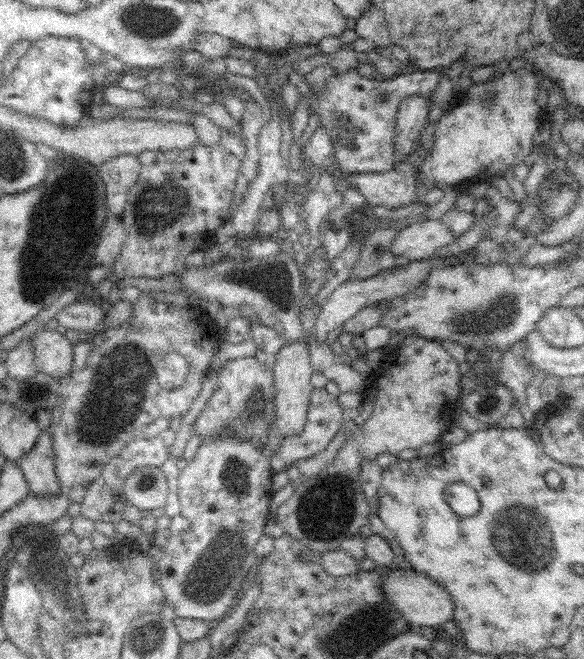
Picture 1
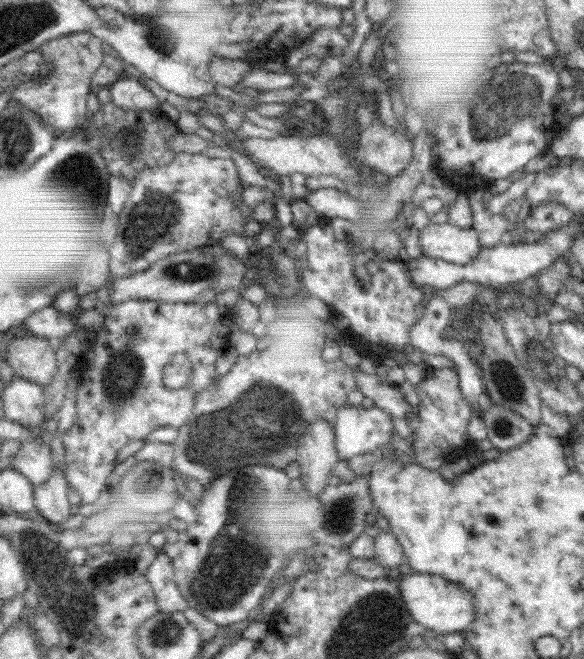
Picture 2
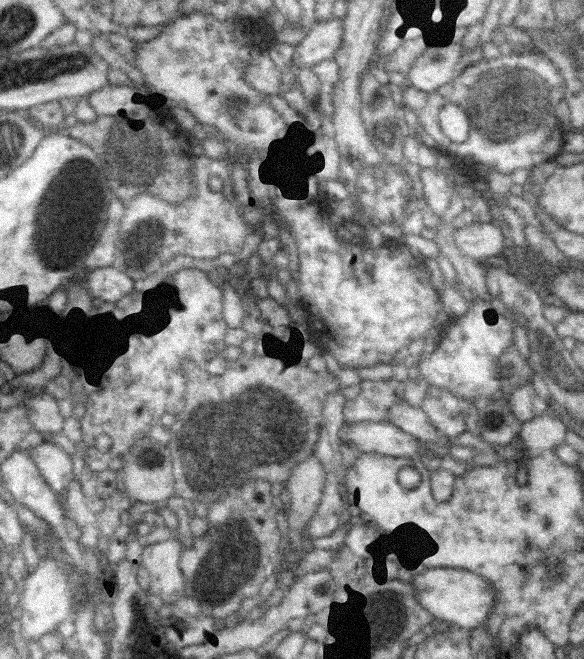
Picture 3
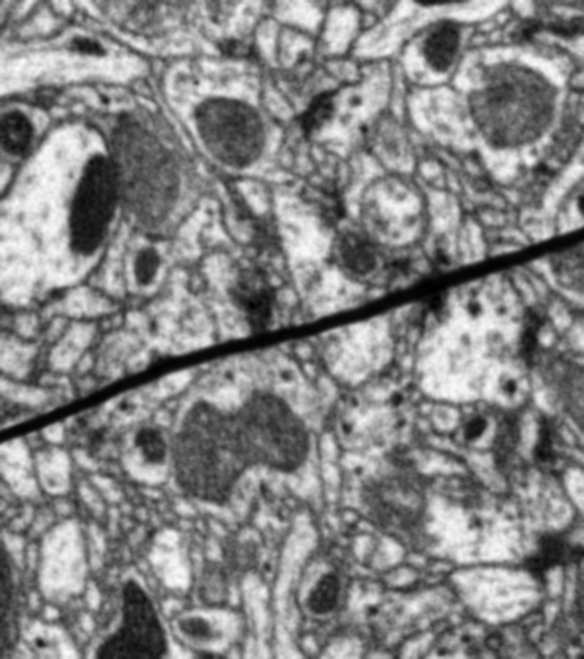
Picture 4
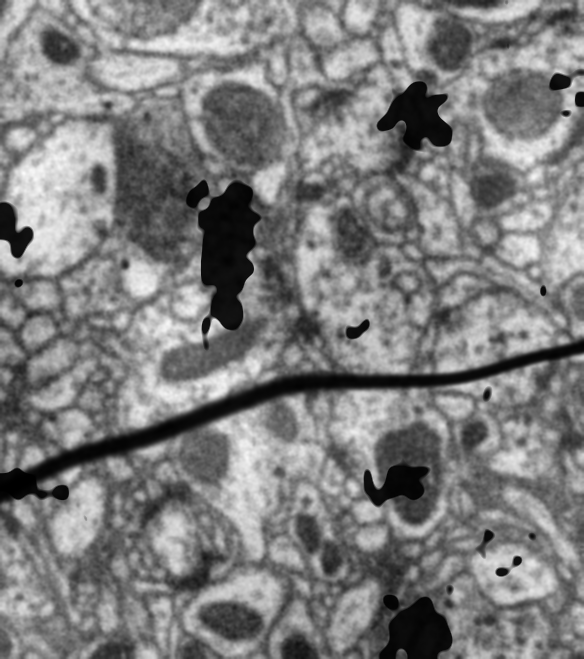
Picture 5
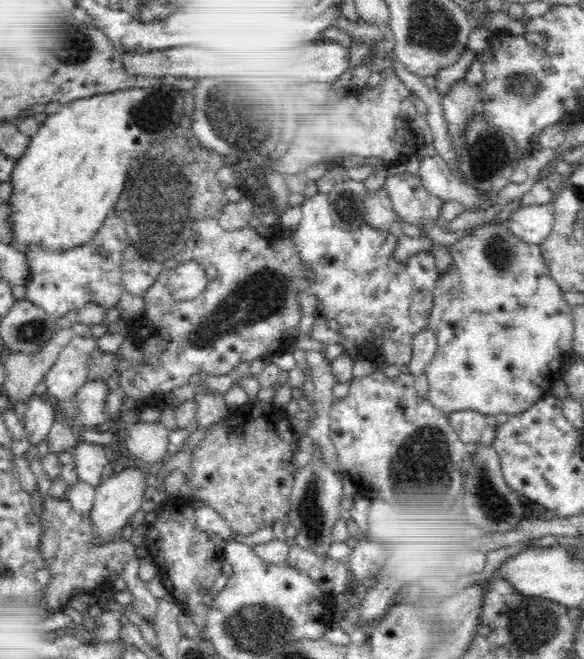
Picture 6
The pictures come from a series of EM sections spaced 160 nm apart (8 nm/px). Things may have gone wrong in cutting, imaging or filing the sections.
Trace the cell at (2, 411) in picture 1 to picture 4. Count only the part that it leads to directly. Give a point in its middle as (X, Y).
(53, 465)

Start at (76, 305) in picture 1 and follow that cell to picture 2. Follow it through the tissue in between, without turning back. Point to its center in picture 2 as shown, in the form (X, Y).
(48, 322)

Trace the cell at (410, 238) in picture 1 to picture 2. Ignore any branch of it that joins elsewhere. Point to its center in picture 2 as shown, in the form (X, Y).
(449, 242)

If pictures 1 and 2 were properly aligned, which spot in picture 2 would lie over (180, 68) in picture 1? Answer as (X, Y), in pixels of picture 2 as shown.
(172, 80)

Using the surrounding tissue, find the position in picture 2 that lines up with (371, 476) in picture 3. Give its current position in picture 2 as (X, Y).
(383, 476)

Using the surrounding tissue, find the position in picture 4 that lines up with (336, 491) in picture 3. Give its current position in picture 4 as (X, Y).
(332, 501)

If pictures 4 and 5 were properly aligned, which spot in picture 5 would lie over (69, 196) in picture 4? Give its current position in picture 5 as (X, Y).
(56, 203)

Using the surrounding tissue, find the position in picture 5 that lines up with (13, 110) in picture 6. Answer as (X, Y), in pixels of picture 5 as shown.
(15, 117)

